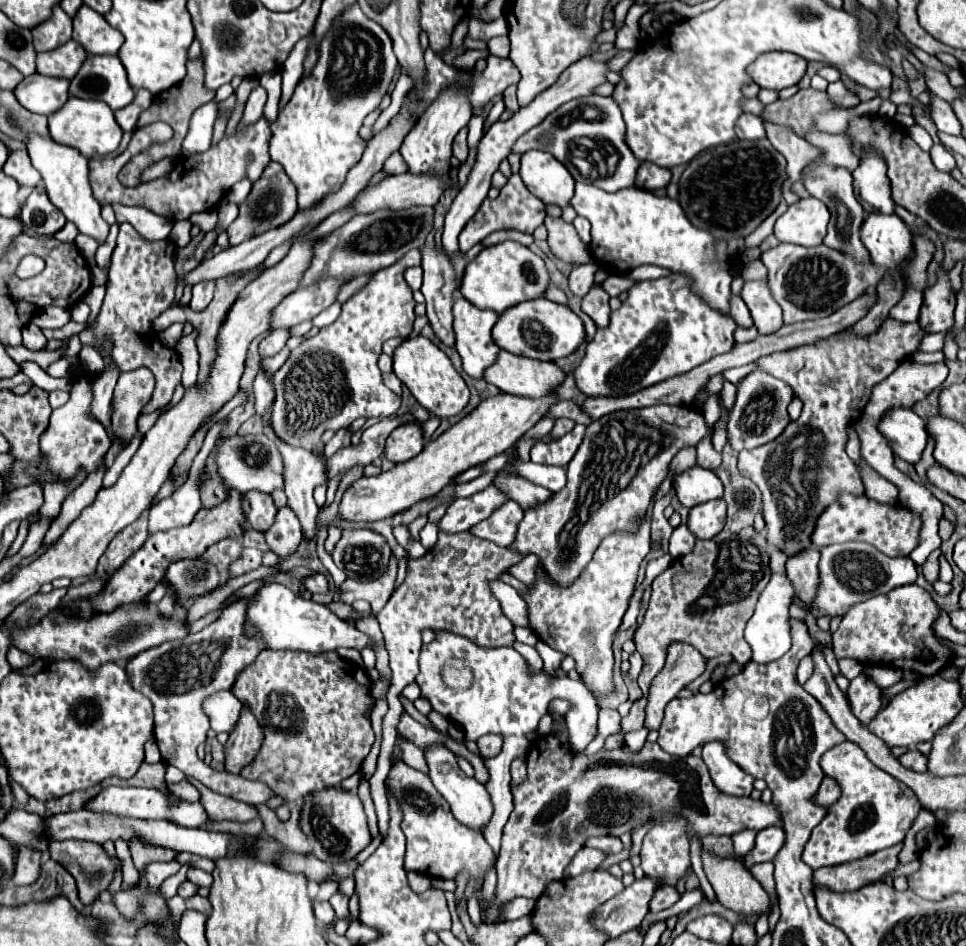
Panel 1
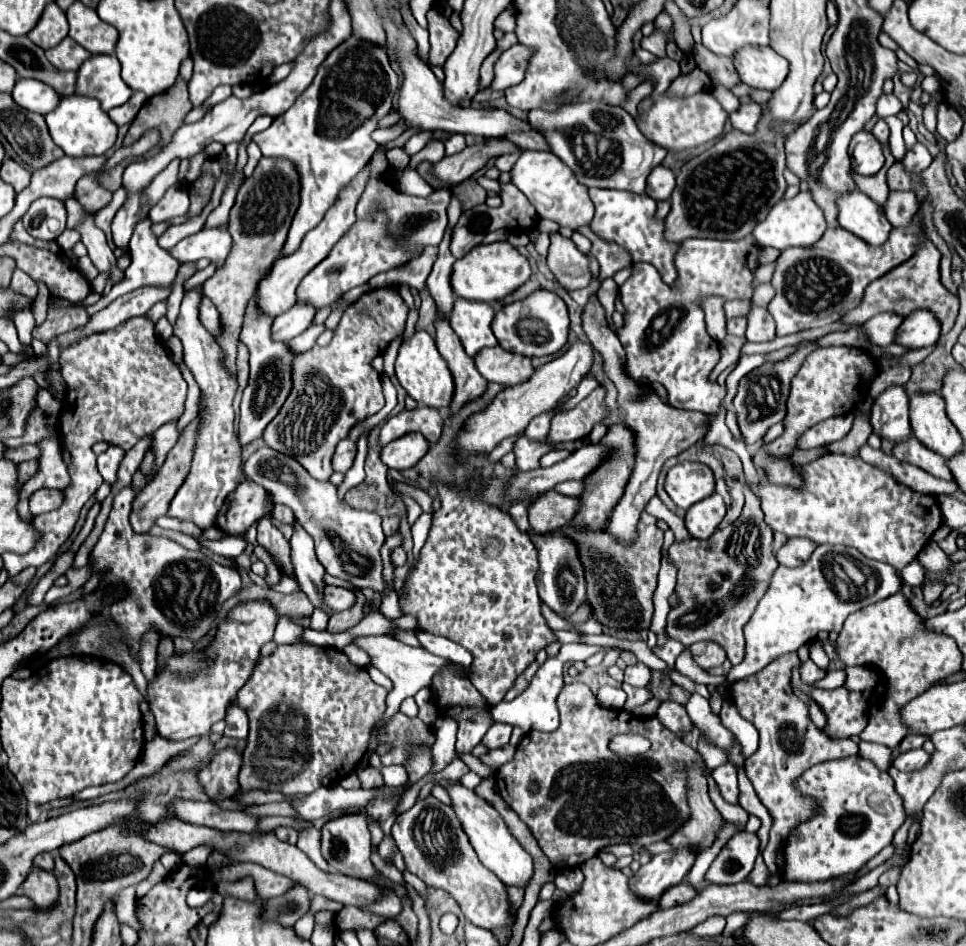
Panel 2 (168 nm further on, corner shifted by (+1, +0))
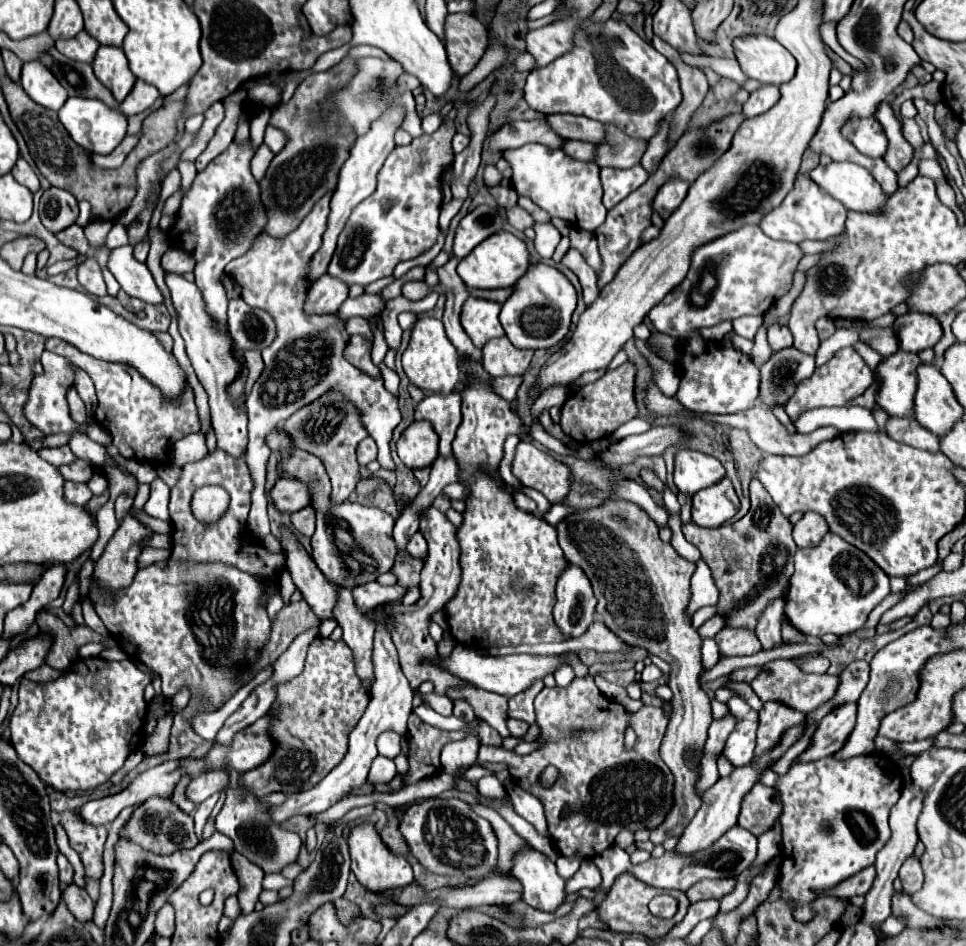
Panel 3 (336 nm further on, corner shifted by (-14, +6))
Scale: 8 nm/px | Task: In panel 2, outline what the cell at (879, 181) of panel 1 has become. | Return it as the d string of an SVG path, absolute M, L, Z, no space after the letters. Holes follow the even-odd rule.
M865 130L853 136L849 152L851 152L851 168L861 176L873 176L885 164L881 144L877 142L877 138L873 138L873 134L865 134Z

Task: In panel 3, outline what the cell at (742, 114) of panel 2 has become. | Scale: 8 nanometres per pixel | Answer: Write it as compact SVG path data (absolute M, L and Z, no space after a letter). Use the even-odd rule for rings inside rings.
M762 86L750 94L750 98L744 102L744 116L752 118L758 114L764 114L770 110L780 98L780 92L776 86Z

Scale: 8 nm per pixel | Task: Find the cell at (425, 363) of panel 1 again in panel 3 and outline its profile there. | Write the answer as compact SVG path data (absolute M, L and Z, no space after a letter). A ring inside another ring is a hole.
M422 316L418 318L416 326L412 328L412 338L408 348L402 354L402 366L406 376L414 386L418 386L424 392L434 394L450 394L456 390L460 382L460 356L456 356L456 348L452 348L442 320Z

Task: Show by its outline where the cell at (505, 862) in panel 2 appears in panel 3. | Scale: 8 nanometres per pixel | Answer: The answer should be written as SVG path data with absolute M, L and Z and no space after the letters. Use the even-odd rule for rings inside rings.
M534 846L526 848L524 852L516 852L516 860L512 860L512 876L520 880L522 884L522 900L534 908L554 912L564 902L564 880L556 872L556 864L542 852L538 852Z

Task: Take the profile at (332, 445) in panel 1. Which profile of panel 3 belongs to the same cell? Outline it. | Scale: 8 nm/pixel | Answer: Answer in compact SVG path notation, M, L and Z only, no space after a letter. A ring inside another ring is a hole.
M370 436L364 438L364 440L358 444L356 454L358 454L358 464L366 466L368 462L376 460L376 442L374 442Z

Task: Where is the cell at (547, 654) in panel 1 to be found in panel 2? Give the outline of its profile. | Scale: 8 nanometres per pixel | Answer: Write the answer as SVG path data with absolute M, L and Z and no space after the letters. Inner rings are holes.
M563 644L559 654L553 658L547 658L545 664L537 670L537 674L533 676L533 682L529 684L529 688L519 694L515 700L511 702L499 702L497 706L493 706L489 712L493 714L493 722L507 722L511 726L521 726L525 732L529 730L539 730L539 732L553 732L559 726L559 712L555 706L555 700L563 688L563 664L567 660L587 660L591 654L599 652L601 646L583 646L583 644Z

